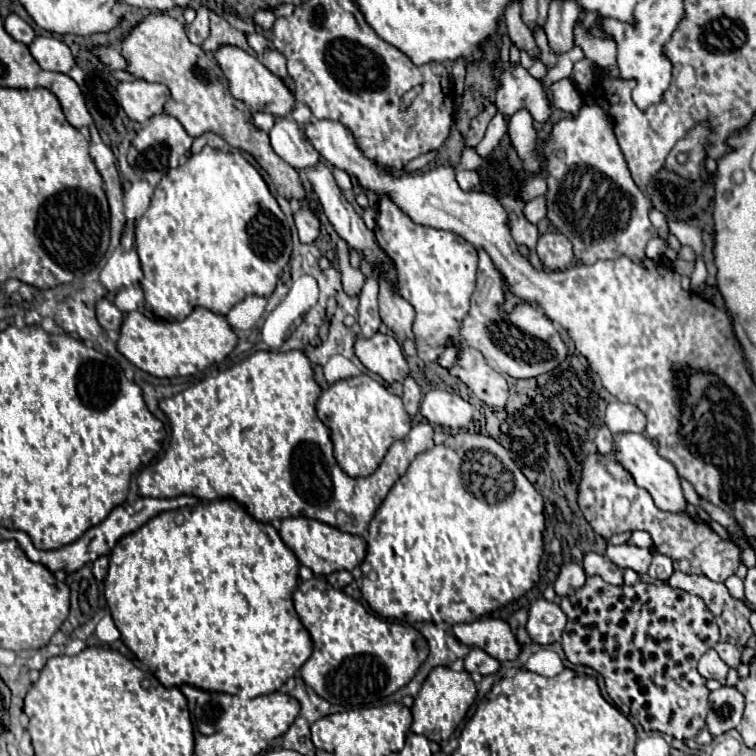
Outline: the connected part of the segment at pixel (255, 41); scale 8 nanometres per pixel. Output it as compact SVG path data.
M252 33L252 35L248 35L248 43L250 43L250 47L252 47L258 55L262 55L262 53L264 53L264 49L268 47L266 37L264 37L264 35L260 35L260 33Z

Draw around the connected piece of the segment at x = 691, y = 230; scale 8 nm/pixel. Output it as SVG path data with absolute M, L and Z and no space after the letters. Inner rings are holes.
M668 221L668 225L670 225L670 233L676 235L682 245L692 247L698 255L702 253L702 249L704 249L702 235L700 235L702 231L698 227L688 227L688 223L676 223L676 221Z

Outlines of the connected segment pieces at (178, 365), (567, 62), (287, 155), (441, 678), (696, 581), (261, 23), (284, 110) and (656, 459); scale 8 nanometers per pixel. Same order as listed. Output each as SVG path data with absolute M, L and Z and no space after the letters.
M196 307L182 321L150 319L140 311L126 313L126 319L120 325L120 339L116 347L132 365L154 377L178 377L194 375L212 363L224 361L236 343L238 339L222 315L216 315L204 307Z
M572 47L570 51L562 53L562 55L558 57L558 63L548 71L548 75L546 75L546 79L544 79L544 87L548 87L548 85L554 83L554 81L560 81L560 79L564 79L564 77L570 77L572 65L574 65L576 61L580 61L580 59L584 59L584 51L582 51L580 47Z
M280 119L270 131L270 141L274 151L290 163L294 169L310 169L316 167L322 155L304 139L304 131L300 131L300 125L290 119Z
M444 665L434 667L428 679L424 681L418 697L414 699L412 731L418 735L428 735L428 739L436 743L446 741L454 733L458 723L464 719L474 699L476 699L476 683L470 679L468 671L452 671L450 667Z
M676 571L676 573L670 577L668 585L674 587L674 589L682 589L682 591L686 591L686 593L698 595L698 597L704 601L706 609L712 611L712 615L714 615L714 619L716 619L716 623L718 623L718 627L720 627L720 641L732 643L732 645L736 645L740 651L746 647L746 641L752 637L752 627L750 627L750 623L748 623L748 617L750 617L752 611L750 611L750 607L748 607L746 601L738 601L738 599L730 597L730 593L728 593L728 589L726 589L724 583L714 583L714 581L710 581L710 579L704 579L704 575L680 575L680 571Z
M258 11L258 13L254 15L254 23L256 23L258 27L262 27L264 31L272 29L274 21L276 21L276 15L274 15L272 11Z
M220 45L214 51L214 59L230 83L230 93L236 99L244 101L252 111L266 111L266 113L272 113L274 117L282 117L292 111L294 95L286 89L282 79L272 75L254 55L246 53L240 47L234 47L234 45Z
M618 433L614 435L614 457L616 461L634 477L638 487L644 487L654 503L662 509L662 511L684 511L686 509L686 499L682 495L680 489L680 479L678 479L678 471L676 467L672 467L672 463L668 463L668 459L660 457L656 447L652 447L652 441L642 435L642 433Z

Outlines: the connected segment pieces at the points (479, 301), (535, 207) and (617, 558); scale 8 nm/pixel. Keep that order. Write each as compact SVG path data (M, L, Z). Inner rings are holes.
M478 251L478 255L480 255L478 281L470 297L470 309L460 325L458 335L452 337L450 341L478 349L492 367L516 379L538 377L558 367L566 359L566 345L560 339L560 333L554 327L554 323L540 309L528 303L516 305L510 313L502 311L500 309L500 305L504 303L502 277L496 271L492 259L484 255L484 251Z
M536 197L536 199L528 201L528 203L524 205L524 217L526 217L530 223L538 225L538 223L540 223L540 221L546 217L546 205L544 205L544 197Z
M626 543L608 545L606 555L620 569L634 569L638 575L644 575L650 567L650 561L652 561L652 551L642 549L642 547L632 547Z

